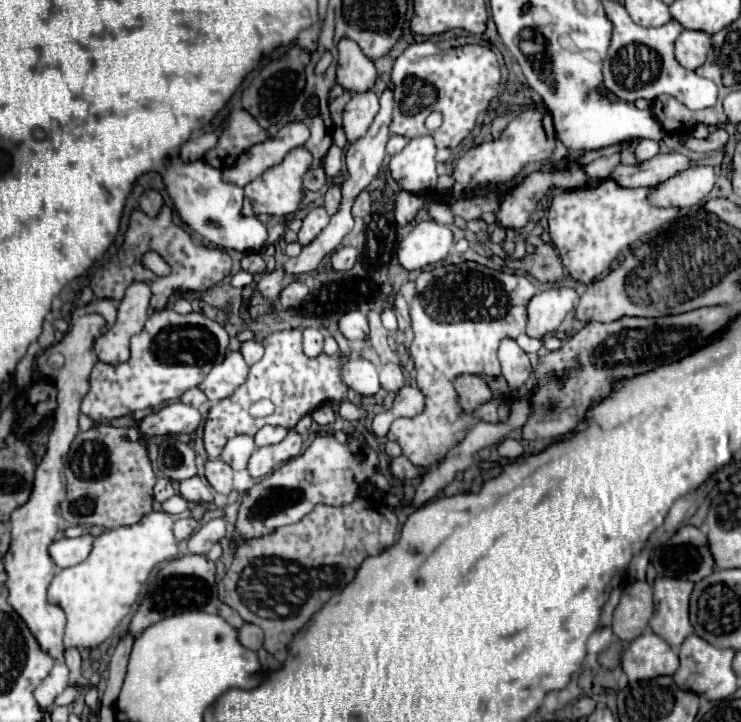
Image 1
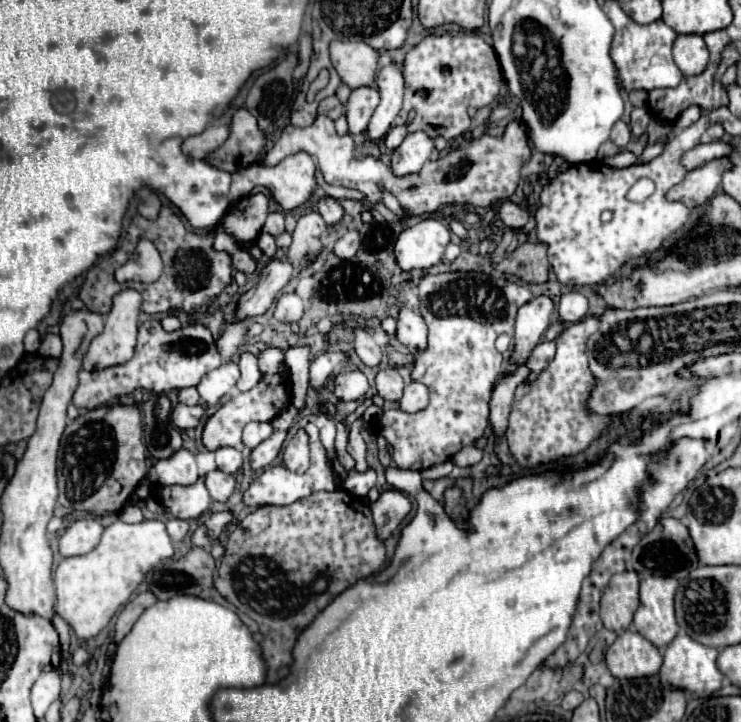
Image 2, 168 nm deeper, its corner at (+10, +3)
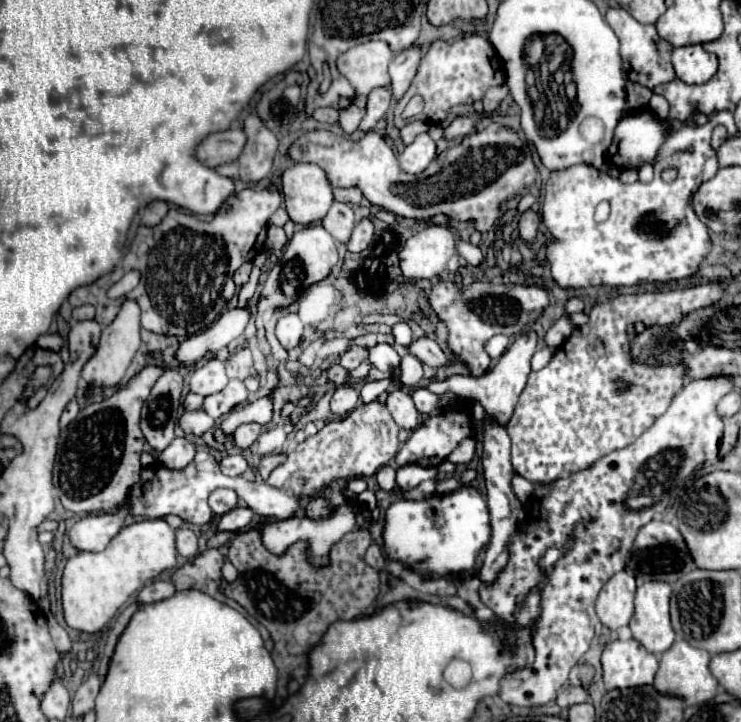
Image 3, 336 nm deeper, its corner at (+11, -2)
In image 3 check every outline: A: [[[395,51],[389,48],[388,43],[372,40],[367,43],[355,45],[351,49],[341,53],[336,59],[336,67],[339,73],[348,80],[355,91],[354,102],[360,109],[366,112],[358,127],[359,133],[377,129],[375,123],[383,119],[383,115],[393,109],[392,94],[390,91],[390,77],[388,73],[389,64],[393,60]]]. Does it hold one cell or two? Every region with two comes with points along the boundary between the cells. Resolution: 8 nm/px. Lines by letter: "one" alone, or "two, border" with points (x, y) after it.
A: two, border (388, 87), (379, 86), (373, 88), (367, 94), (365, 108)

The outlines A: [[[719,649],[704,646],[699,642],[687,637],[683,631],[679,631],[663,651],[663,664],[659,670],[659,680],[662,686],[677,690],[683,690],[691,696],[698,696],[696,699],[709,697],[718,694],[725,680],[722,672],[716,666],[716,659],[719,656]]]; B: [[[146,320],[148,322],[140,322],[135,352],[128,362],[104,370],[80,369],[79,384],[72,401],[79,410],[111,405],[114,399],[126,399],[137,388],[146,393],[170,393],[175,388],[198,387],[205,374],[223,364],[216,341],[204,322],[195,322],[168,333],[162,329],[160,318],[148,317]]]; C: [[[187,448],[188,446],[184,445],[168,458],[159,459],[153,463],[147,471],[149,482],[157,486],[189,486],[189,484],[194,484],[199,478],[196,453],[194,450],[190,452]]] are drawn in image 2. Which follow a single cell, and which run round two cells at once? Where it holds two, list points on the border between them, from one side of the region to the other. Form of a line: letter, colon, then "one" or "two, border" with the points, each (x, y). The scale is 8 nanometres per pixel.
A: one
B: one
C: one

